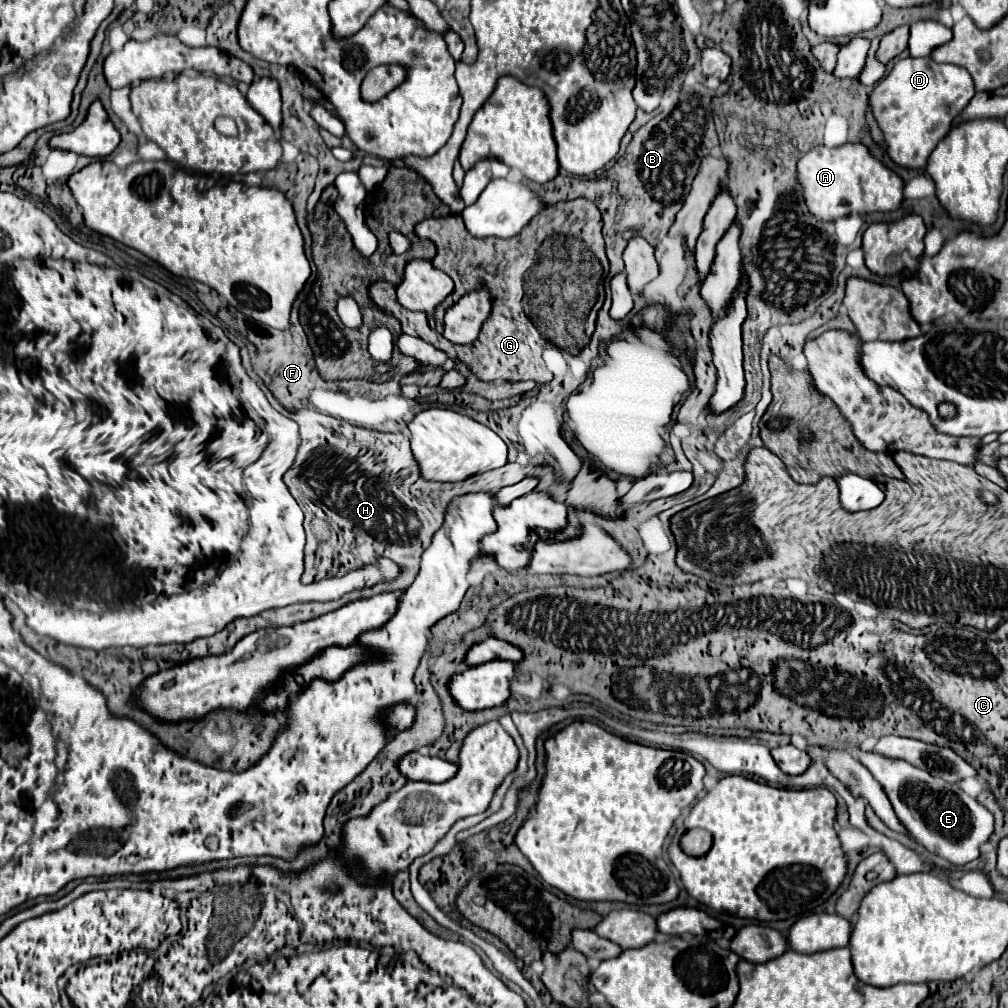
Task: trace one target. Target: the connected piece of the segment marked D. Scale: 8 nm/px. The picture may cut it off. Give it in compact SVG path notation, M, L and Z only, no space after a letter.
M932 57L898 59L892 71L870 93L870 109L878 127L884 133L884 141L888 145L888 155L892 157L892 161L904 167L924 167L932 149L950 131L952 121L964 111L964 107L970 103L974 93L976 91L974 91L972 75L960 65L936 63L932 61Z

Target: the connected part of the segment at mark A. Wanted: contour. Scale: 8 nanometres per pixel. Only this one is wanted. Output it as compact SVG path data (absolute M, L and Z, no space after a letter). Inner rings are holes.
M846 143L840 147L818 145L798 161L798 173L808 209L820 219L838 219L852 211L874 213L894 211L904 199L904 179L888 169L864 143Z

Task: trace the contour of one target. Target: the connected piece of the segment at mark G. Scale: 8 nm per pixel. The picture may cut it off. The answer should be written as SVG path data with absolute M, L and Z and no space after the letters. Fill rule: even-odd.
M588 199L560 201L556 205L544 207L528 223L528 227L522 229L520 235L510 237L510 239L498 239L498 237L476 239L468 235L460 215L448 215L444 219L424 219L416 227L416 233L436 243L438 253L432 259L432 263L440 263L440 269L448 273L454 281L454 291L434 311L436 330L432 330L430 344L438 349L444 349L450 359L466 363L480 381L532 379L536 383L548 383L552 379L552 373L546 369L542 361L542 349L546 341L544 337L540 337L538 329L532 325L532 321L528 319L522 307L524 273L532 267L532 257L536 257L536 249L542 245L546 237L554 233L566 233L572 237L580 237L580 231L600 231L600 229L602 229L600 211ZM480 283L486 285L492 293L492 315L484 321L482 331L476 341L465 345L452 344L441 335L444 329L444 315L450 305L454 305L464 293L476 289Z

